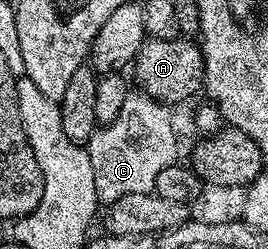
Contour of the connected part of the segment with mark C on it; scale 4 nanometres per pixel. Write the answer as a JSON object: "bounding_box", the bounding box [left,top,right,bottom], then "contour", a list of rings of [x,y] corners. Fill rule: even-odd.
{"bounding_box":[88,90,178,205],"contour":[[[141,90],[129,93],[120,114],[109,126],[99,127],[90,135],[88,151],[92,158],[92,174],[96,174],[96,194],[103,205],[115,204],[120,198],[130,194],[153,192],[159,187],[164,173],[175,167],[178,156],[178,136],[174,133],[174,124],[170,121],[171,109],[147,96]]]}

